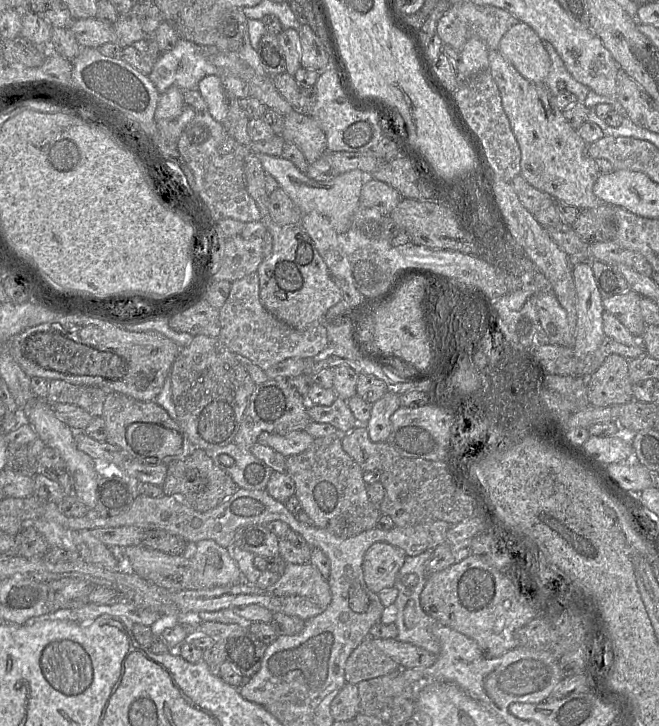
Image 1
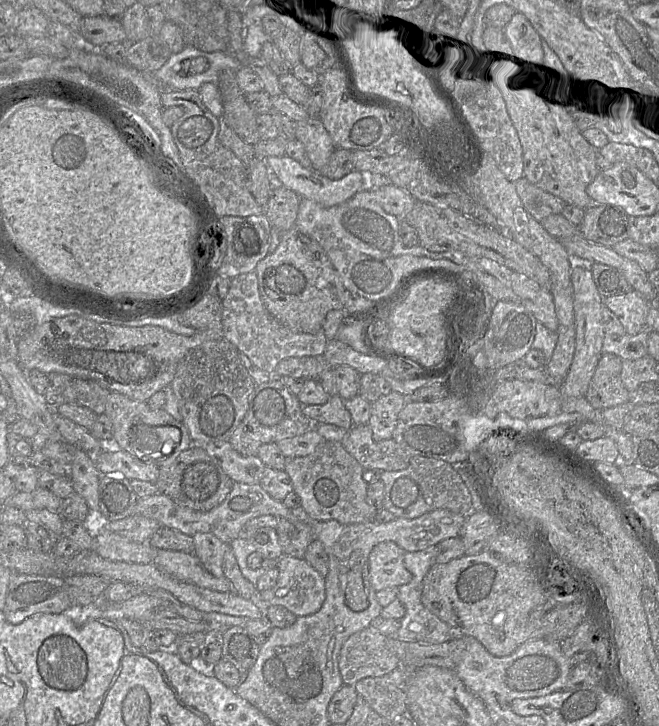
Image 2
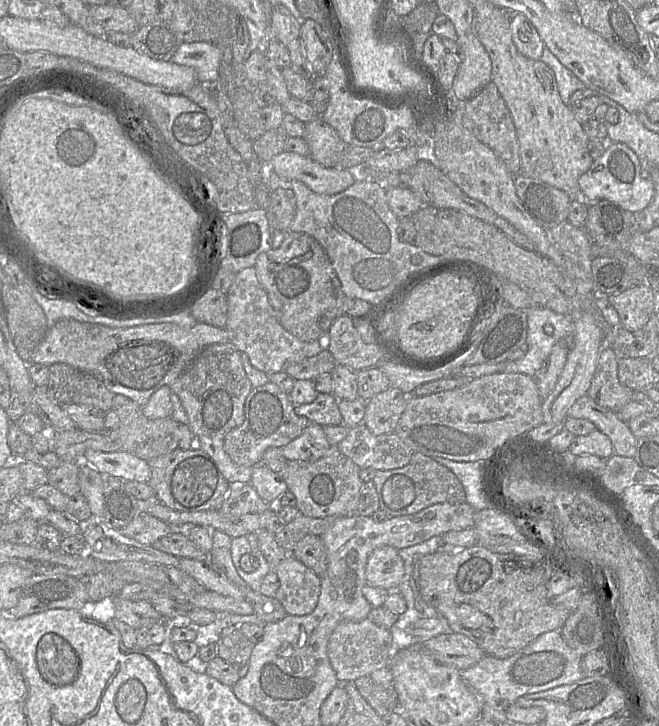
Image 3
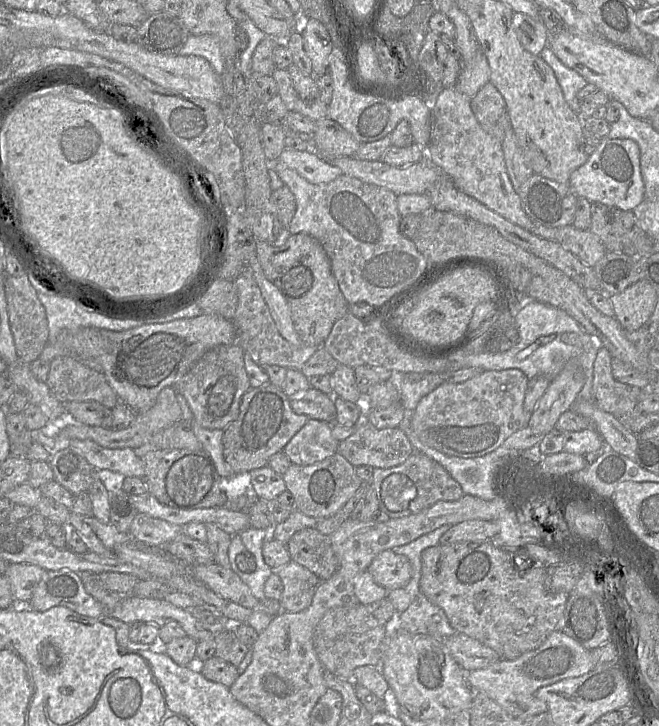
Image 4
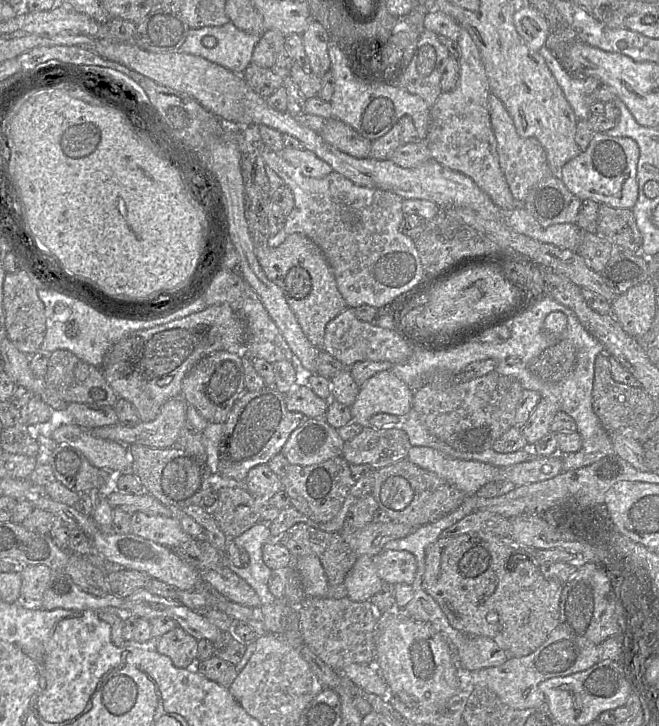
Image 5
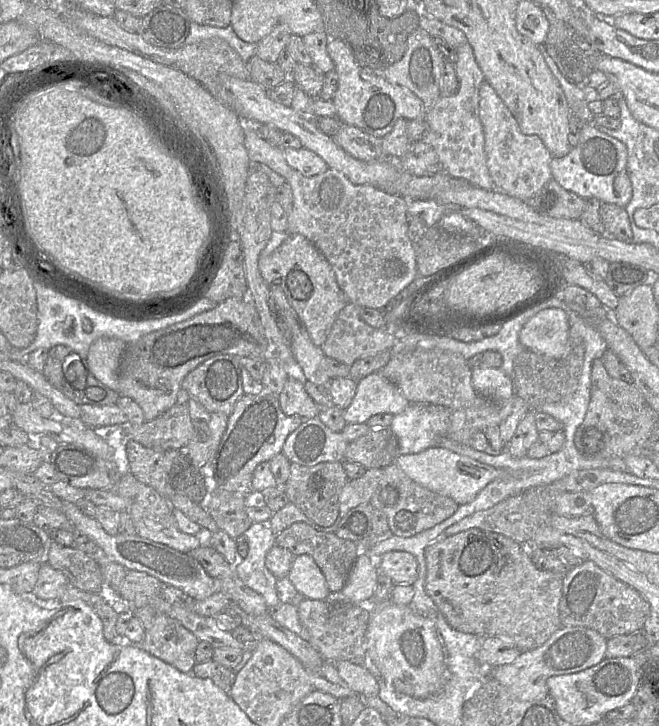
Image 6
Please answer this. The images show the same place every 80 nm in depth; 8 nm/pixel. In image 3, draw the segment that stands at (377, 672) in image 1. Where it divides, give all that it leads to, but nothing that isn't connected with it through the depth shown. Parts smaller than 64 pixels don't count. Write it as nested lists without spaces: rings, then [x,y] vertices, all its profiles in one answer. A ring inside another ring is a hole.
[[[365,618],[357,622],[341,622],[329,638],[327,655],[339,683],[354,682],[378,669],[389,667],[396,649],[391,631]]]

